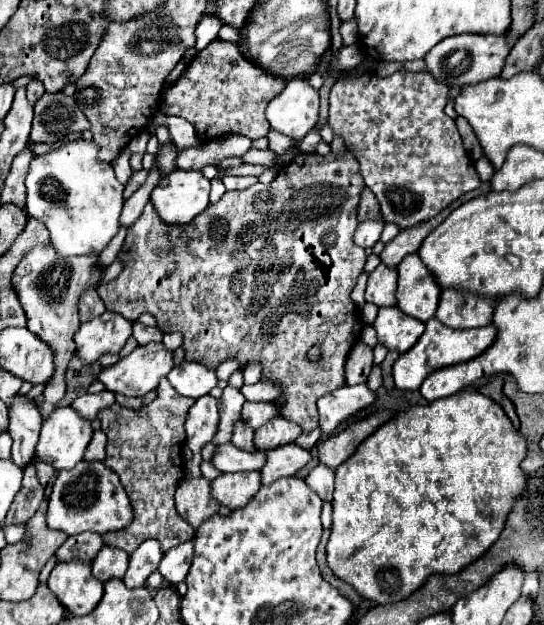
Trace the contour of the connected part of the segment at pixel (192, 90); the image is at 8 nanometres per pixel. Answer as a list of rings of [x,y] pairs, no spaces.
[[[214,40],[204,52],[194,56],[186,68],[186,74],[182,74],[178,80],[178,86],[172,86],[164,92],[160,108],[170,116],[182,116],[192,122],[202,140],[212,140],[224,134],[242,134],[256,140],[268,134],[270,124],[264,116],[264,110],[284,86],[286,80],[272,76],[248,62],[240,54],[238,46]]]

